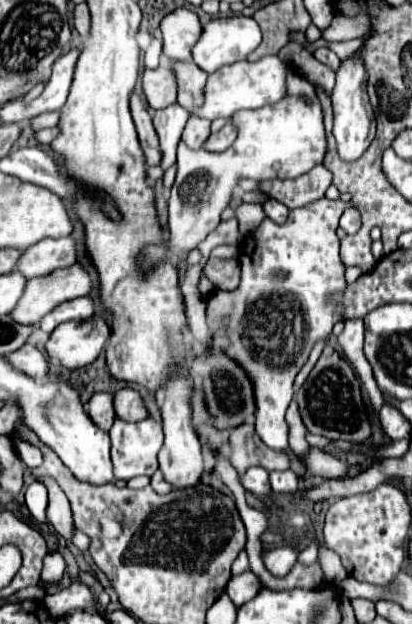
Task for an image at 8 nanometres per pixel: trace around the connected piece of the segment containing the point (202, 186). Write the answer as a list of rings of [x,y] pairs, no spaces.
[[[288,66],[288,74],[286,74],[286,96],[274,104],[266,104],[258,110],[240,110],[232,116],[232,124],[238,130],[236,142],[220,154],[212,154],[204,148],[200,150],[192,150],[188,148],[182,140],[178,144],[178,174],[176,174],[176,182],[172,186],[172,194],[168,200],[168,250],[160,250],[158,246],[146,248],[146,260],[154,262],[158,258],[172,258],[178,260],[184,252],[194,250],[220,222],[220,214],[222,210],[228,206],[230,198],[232,198],[232,190],[234,186],[238,186],[240,180],[244,178],[252,178],[252,180],[270,180],[270,178],[296,178],[306,174],[308,170],[312,170],[314,166],[322,164],[324,154],[326,154],[326,134],[324,134],[324,124],[322,124],[322,108],[320,108],[320,100],[312,88],[312,84],[302,78],[302,74],[294,68]]]

